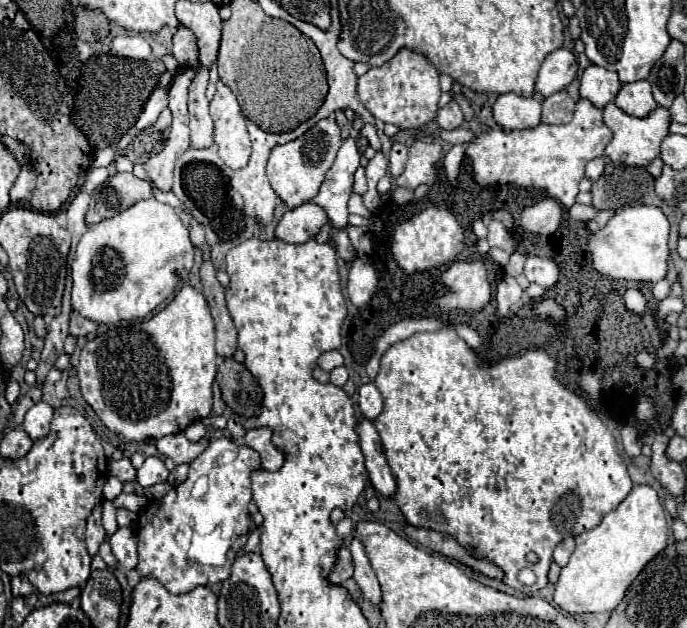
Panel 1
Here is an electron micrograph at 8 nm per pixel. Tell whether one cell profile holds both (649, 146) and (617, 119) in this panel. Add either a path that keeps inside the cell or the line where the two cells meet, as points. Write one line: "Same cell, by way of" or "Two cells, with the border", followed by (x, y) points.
Same cell, by way of (645, 144), (636, 134)

